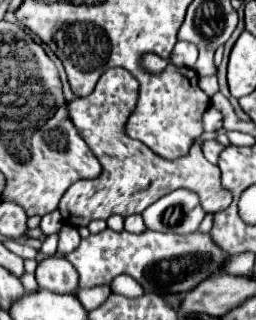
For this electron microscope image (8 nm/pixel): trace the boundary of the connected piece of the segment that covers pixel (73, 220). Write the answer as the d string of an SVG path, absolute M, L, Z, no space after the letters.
M110 68L98 80L94 92L84 98L76 98L68 104L70 118L80 130L90 150L102 164L102 174L96 180L78 180L72 184L60 200L60 214L66 224L88 226L92 220L108 220L112 214L130 216L142 214L158 198L172 190L186 188L198 194L204 212L222 212L230 206L232 194L220 184L220 168L210 164L202 154L202 140L192 146L188 156L180 160L158 158L146 144L132 140L124 132L124 124L138 102L138 80L124 68Z

